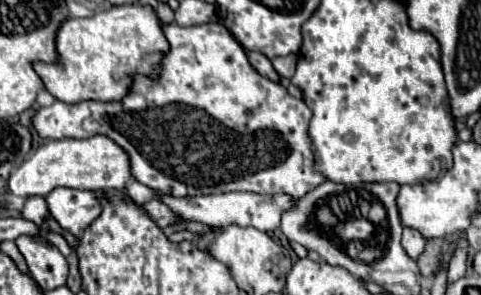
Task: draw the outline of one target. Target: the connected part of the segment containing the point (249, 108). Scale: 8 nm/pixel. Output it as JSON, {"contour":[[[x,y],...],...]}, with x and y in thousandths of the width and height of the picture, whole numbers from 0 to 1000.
{"contour":[[[366,78],[358,85],[337,85],[337,112],[345,125],[345,139],[353,146],[353,166],[337,186],[333,207],[333,241],[328,261],[299,261],[291,254],[266,302],[266,322],[249,342],[166,342],[166,349],[129,349],[129,342],[112,342],[104,363],[79,363],[75,390],[67,397],[67,424],[75,437],[75,451],[83,458],[83,471],[100,478],[100,471],[137,471],[137,464],[154,464],[154,471],[183,471],[191,458],[220,458],[225,471],[233,471],[241,492],[258,498],[266,539],[270,539],[270,580],[274,600],[324,647],[341,647],[341,661],[366,661],[366,668],[383,668],[383,661],[449,661],[449,654],[470,654],[470,647],[520,647],[520,654],[541,654],[541,661],[603,661],[607,675],[624,675],[632,668],[640,647],[657,641],[665,620],[674,620],[674,593],[665,593],[653,573],[653,525],[644,512],[644,471],[640,471],[640,410],[649,397],[649,376],[640,369],[640,356],[624,336],[611,336],[595,295],[586,295],[582,281],[561,275],[557,261],[541,254],[520,214],[516,193],[507,180],[507,166],[499,159],[499,146],[491,146],[491,132],[482,125],[482,112],[457,85],[457,78],[428,78],[428,85],[412,85],[412,92],[374,92]]]}

